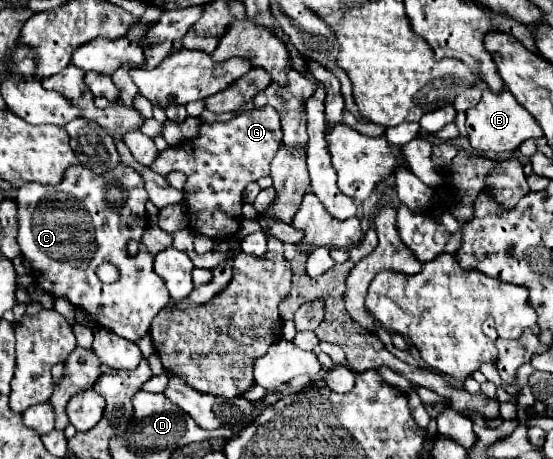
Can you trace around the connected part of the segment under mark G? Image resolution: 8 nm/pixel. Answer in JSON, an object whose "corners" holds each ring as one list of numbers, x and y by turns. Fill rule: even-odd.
{"corners":[[272,107,252,109,252,111,238,113,238,117,230,119,228,123,202,125,198,139,194,139,190,145,168,147,158,155,158,159,150,165,150,169,158,175,168,175,172,171,186,173,188,181,184,187,184,203,190,207,190,229,196,235,206,235,210,239,230,239,236,235,242,221,244,187,250,181,258,181,260,177,268,175,270,161,280,145,282,145,282,127,280,127,278,113]]}

